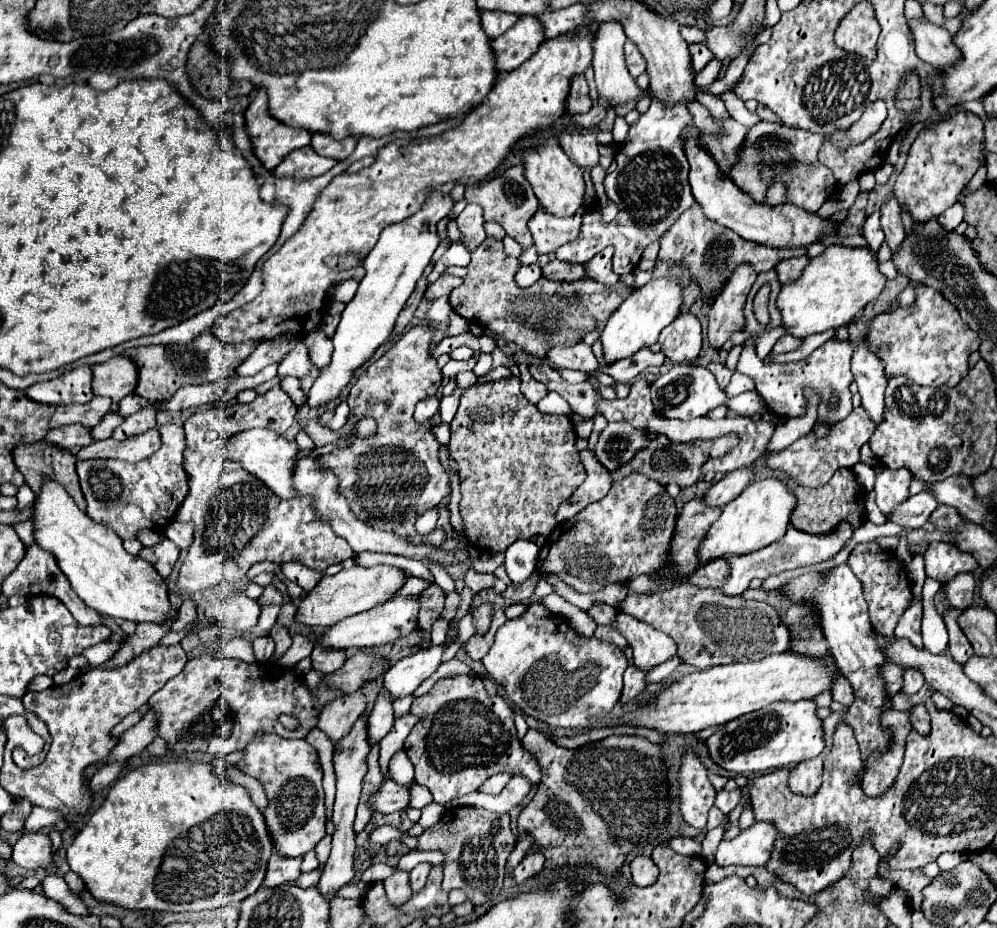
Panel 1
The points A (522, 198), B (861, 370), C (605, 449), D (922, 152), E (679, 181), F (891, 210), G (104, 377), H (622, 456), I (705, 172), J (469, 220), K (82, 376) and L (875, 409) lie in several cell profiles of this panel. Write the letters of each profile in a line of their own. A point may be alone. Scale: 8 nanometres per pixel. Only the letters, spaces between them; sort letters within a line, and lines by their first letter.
A
B L
C H
D
E
F
G
I
J
K

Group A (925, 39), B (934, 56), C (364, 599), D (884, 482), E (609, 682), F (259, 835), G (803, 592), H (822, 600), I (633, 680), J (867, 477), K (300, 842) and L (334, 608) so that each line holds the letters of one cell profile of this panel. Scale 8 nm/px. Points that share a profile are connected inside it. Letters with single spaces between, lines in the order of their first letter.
A B
C L
D
E
F
G H
I
J
K

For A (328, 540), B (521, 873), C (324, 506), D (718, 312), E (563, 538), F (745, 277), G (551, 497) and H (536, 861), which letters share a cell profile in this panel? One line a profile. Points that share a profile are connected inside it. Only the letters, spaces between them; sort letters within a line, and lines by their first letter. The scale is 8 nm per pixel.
A
B H
C
D F
E
G

